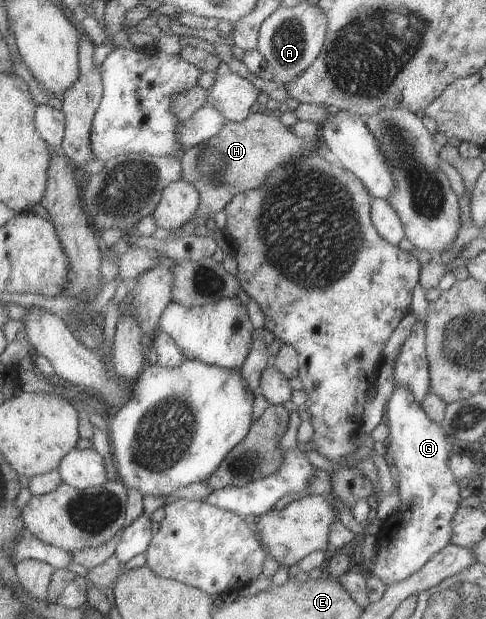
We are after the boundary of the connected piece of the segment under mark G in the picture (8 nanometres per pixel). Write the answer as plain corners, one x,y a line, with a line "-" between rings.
397,388
391,395
386,416
389,429
386,458
399,471
397,489
402,505
397,509
395,515
380,522
375,529
378,535
378,549
369,573
379,577
389,587
413,576
429,562
429,559
450,544
453,536
452,522
455,513
460,509
459,503
462,498
457,484
458,480
448,464
451,455
461,451
464,446
445,434
443,427
434,423
425,414
421,405
417,404
413,395
406,388

